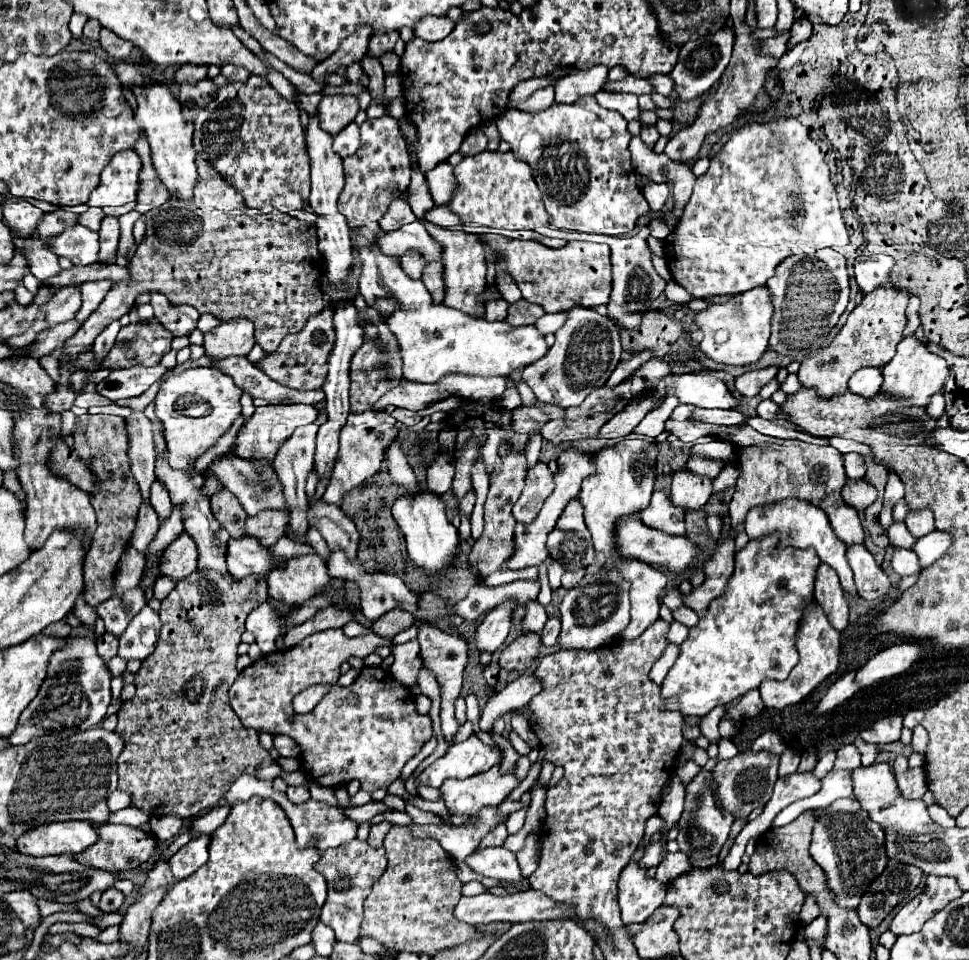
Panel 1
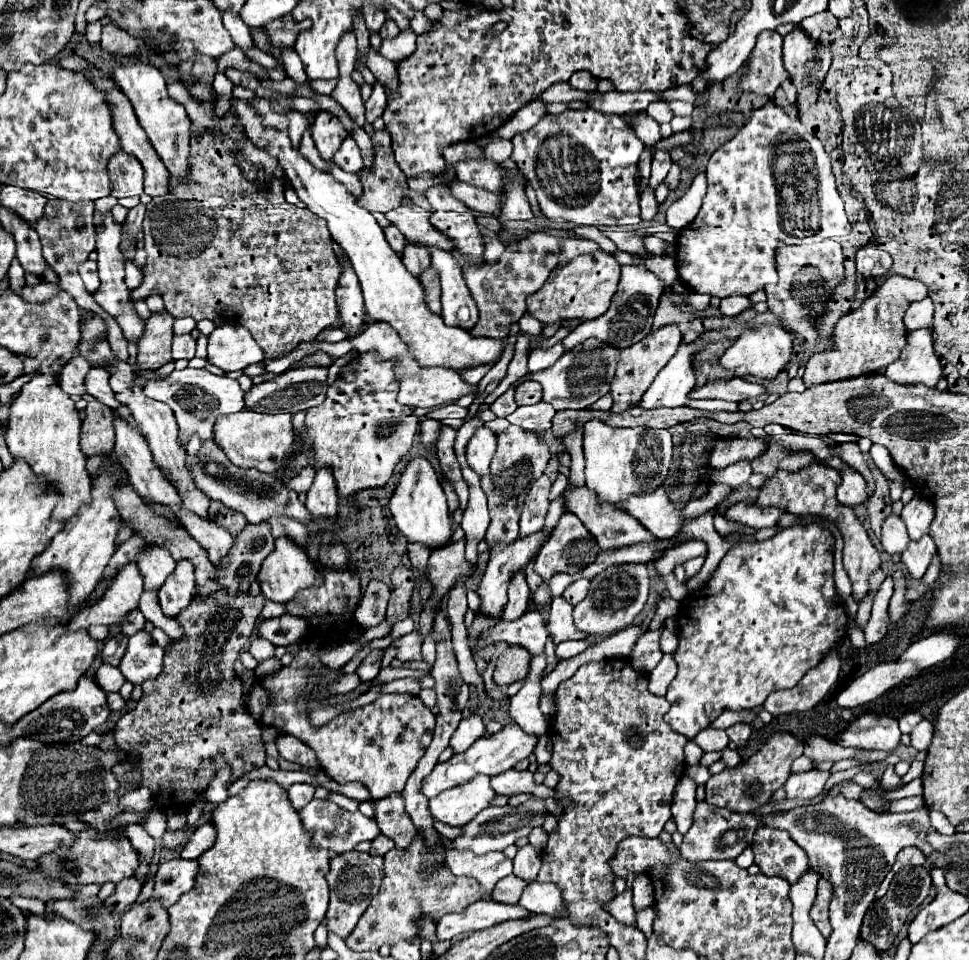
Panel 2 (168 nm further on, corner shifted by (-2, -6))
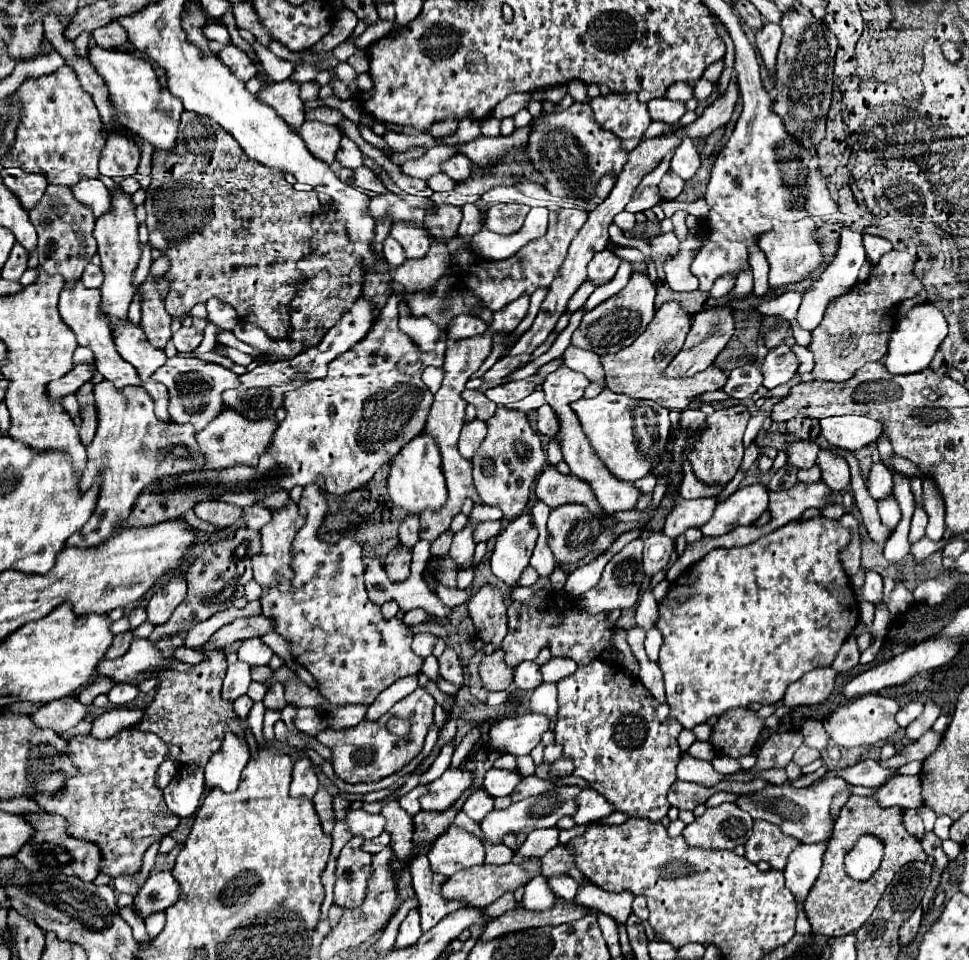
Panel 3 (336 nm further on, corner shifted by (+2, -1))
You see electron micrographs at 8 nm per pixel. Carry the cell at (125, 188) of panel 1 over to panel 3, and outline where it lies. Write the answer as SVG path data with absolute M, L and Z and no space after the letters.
M108 135L108 143L100 155L100 173L120 181L138 171L140 151L122 135Z

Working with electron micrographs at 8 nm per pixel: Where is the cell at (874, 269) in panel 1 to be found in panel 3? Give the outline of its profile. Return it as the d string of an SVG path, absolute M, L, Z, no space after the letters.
M864 235L864 249L866 249L866 257L868 257L868 261L872 263L872 265L876 265L880 259L882 259L882 255L886 255L886 253L890 253L892 251L892 245L890 245L890 241L886 241L886 239L882 239L882 237L874 237L874 235Z

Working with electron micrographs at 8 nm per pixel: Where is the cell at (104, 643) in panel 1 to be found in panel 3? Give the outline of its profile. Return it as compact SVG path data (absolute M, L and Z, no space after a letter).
M126 631L126 633L120 633L120 635L114 635L114 641L112 641L112 647L106 651L106 659L116 659L120 655L124 655L130 647L130 641L132 641L132 631Z

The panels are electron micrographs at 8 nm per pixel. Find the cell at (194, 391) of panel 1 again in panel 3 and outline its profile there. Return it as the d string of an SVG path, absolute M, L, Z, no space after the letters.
M182 357L168 359L150 379L168 387L170 419L174 423L192 423L196 431L206 427L210 419L214 419L218 413L224 411L222 393L238 387L238 375L234 371L202 359L182 359Z

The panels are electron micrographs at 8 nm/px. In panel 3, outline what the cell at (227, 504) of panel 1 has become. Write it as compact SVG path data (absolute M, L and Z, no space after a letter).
M202 501L194 507L194 513L198 519L212 523L218 529L230 529L240 521L242 507L222 501Z

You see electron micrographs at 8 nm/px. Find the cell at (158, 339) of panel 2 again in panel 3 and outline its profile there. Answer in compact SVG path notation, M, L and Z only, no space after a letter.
M146 279L140 287L142 293L142 329L146 333L146 339L158 347L164 349L166 343L170 341L170 323L172 317L164 309L164 297L168 291L168 279Z

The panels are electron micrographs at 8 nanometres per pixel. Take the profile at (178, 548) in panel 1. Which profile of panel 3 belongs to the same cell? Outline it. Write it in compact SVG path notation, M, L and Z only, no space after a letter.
M178 573L166 585L162 585L160 591L156 591L154 597L150 599L146 607L148 621L154 625L166 623L174 613L174 609L184 601L184 597L186 597L186 575Z

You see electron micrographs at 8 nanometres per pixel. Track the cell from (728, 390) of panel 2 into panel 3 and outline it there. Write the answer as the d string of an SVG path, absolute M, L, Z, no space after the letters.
M674 301L664 303L646 331L628 347L620 349L614 355L602 357L602 367L606 373L606 383L610 391L618 395L626 395L632 399L650 399L656 401L660 407L666 409L686 409L690 399L696 395L702 395L706 391L718 391L726 385L728 377L714 365L710 365L706 371L690 377L690 379L662 379L660 371L666 367L666 363L682 349L682 341L686 337L686 331L690 329L690 315Z

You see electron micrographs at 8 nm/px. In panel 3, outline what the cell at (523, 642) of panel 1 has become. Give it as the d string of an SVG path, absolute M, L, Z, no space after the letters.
M496 649L494 653L486 655L480 663L480 677L488 691L510 689L514 679L514 669L504 661L504 651Z

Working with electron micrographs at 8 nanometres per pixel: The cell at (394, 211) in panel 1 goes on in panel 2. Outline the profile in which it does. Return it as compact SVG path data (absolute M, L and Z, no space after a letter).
M394 226L384 228L384 232L386 232L386 240L388 240L390 248L394 248L394 252L402 254L402 248L406 246L406 238L402 236L402 232L398 232L398 228L394 228Z

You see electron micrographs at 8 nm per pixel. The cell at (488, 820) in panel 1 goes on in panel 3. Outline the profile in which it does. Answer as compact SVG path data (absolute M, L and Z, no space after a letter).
M562 785L558 789L550 789L546 793L520 799L520 801L512 803L506 809L492 809L480 821L480 829L482 829L482 835L484 835L484 843L498 845L498 843L502 843L504 835L508 835L508 833L528 835L530 831L540 829L540 827L556 827L556 823L558 823L560 817L574 815L574 795L578 795L578 787L574 787L574 785Z

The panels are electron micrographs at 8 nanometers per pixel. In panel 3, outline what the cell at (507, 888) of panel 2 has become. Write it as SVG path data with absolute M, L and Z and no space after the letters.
M506 891L500 899L496 899L494 903L490 903L484 911L486 911L486 917L498 917L498 915L502 915L504 911L510 911L510 909L516 909L518 907L518 903L516 903L516 899L514 899L514 891Z

